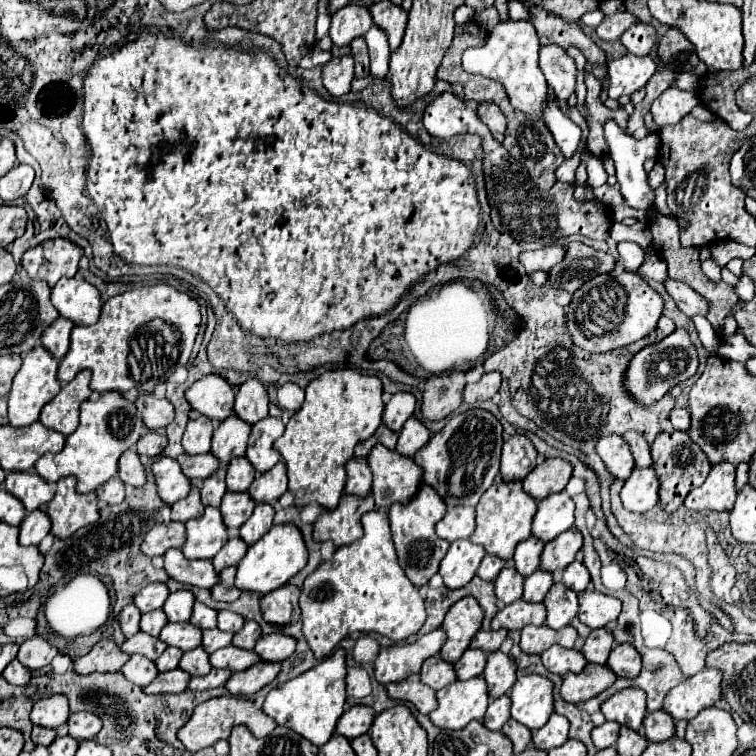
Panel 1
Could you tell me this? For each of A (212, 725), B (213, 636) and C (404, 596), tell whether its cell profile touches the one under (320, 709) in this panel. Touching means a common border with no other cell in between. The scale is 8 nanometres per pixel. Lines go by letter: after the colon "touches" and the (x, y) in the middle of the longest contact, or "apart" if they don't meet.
A: touches (268, 716)
B: apart
C: touches (331, 653)

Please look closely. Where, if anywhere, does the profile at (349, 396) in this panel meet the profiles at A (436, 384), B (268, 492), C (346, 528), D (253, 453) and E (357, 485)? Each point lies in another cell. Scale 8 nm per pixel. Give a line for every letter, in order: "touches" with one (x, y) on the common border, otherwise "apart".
A: apart
B: touches (286, 473)
C: touches (337, 504)
D: touches (275, 440)
E: touches (345, 474)

